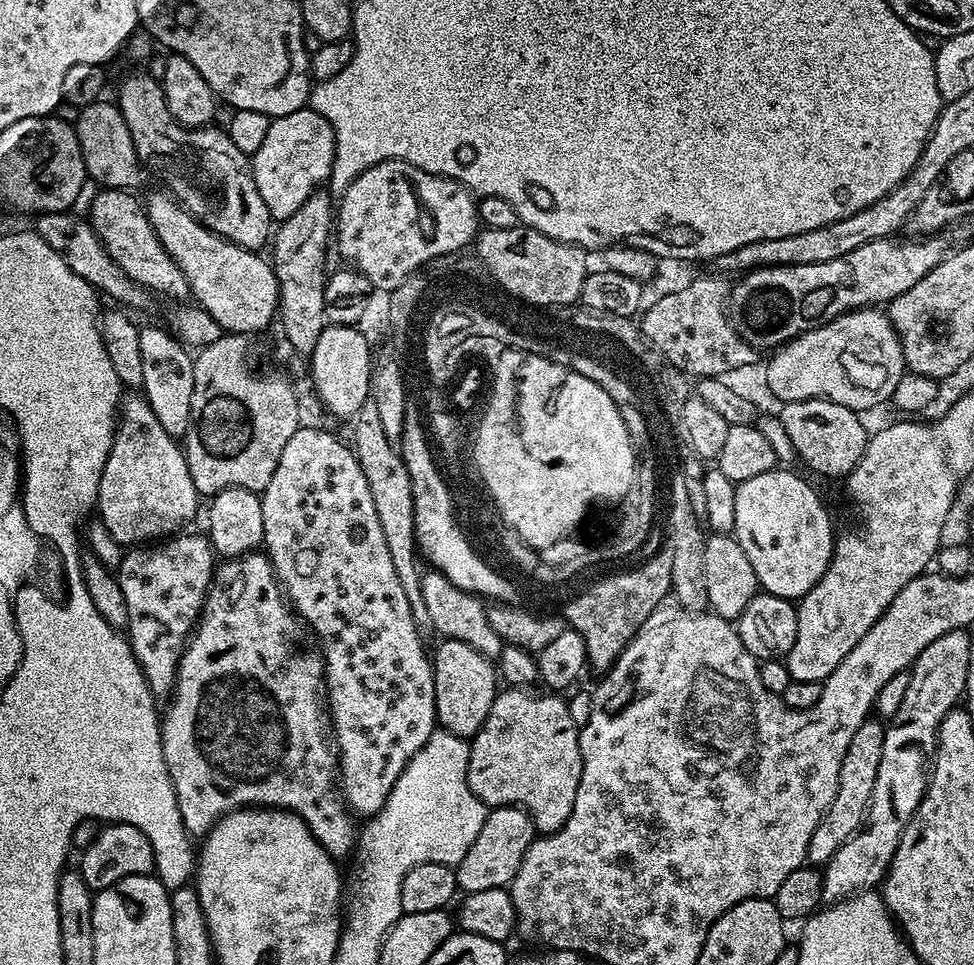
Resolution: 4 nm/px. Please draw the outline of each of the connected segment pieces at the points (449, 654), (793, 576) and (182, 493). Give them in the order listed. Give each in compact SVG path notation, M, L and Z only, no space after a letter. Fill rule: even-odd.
M445 639L442 644L434 652L432 662L436 718L443 731L471 738L482 726L482 722L486 722L486 714L490 714L490 706L498 691L498 672L491 659L466 642Z
M773 470L736 485L732 532L746 550L750 566L754 566L757 585L783 600L796 602L826 574L834 531L819 494L790 471Z
M128 394L123 397L118 409L118 423L114 429L110 458L106 458L96 499L98 519L106 524L107 530L110 530L120 545L140 546L145 542L171 537L187 529L184 527L195 518L196 507L202 503L202 497L196 491L194 478L190 478L185 449L176 444L179 444L177 437L166 434L165 427L158 420L158 414L154 414L143 395Z

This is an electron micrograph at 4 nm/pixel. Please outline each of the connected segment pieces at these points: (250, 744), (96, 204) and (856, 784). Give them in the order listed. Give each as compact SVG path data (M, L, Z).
M257 550L247 552L245 556L228 558L217 567L212 585L208 587L208 597L204 600L204 611L201 612L198 627L193 631L189 641L184 645L184 653L180 656L180 664L176 668L176 686L170 697L168 709L163 709L160 737L162 738L162 754L166 758L166 770L170 774L170 782L174 786L174 794L178 798L178 810L182 814L184 829L189 837L203 838L208 831L228 812L236 812L239 808L283 808L285 812L293 812L308 823L308 829L314 838L330 853L333 858L341 858L353 851L358 844L358 824L356 826L353 813L344 803L338 788L338 752L330 735L330 716L326 711L326 692L321 676L322 668L312 662L322 654L321 647L315 641L304 642L300 646L300 670L298 670L298 624L299 617L288 603L276 579L276 571L272 569L267 555Z
M104 188L98 191L92 200L92 209L86 212L93 230L104 243L109 256L125 273L143 288L153 293L165 292L168 296L180 300L189 295L188 283L182 270L170 258L162 246L158 234L148 217L148 209L131 191L122 188Z
M869 718L862 722L862 726L858 726L858 730L854 730L854 738L850 738L850 746L846 746L846 758L842 758L842 770L838 770L838 790L834 794L834 802L830 802L830 806L824 811L824 817L820 819L810 838L807 859L809 865L827 864L829 858L859 832L864 816L868 812L874 782L878 782L884 729L885 725L879 719Z

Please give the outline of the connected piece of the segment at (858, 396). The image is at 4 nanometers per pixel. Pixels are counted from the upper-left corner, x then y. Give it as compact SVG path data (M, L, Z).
M879 307L859 308L852 312L846 312L836 319L832 319L830 323L823 324L821 327L815 328L812 331L801 333L795 340L788 341L787 344L778 348L771 356L773 356L766 368L766 384L771 394L778 398L779 403L785 404L790 401L806 401L813 399L827 399L838 402L839 405L846 406L857 414L864 413L864 410L870 410L878 404L885 401L887 403L896 388L896 384L901 380L905 373L904 355L902 354L901 342L889 321L887 313Z

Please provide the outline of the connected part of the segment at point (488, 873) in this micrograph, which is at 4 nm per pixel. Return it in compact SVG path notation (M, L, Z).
M492 808L485 815L478 838L470 842L470 850L466 850L459 864L455 865L457 889L464 894L495 888L507 889L514 874L518 874L518 866L522 866L522 858L526 858L526 850L537 836L536 827L523 808Z

